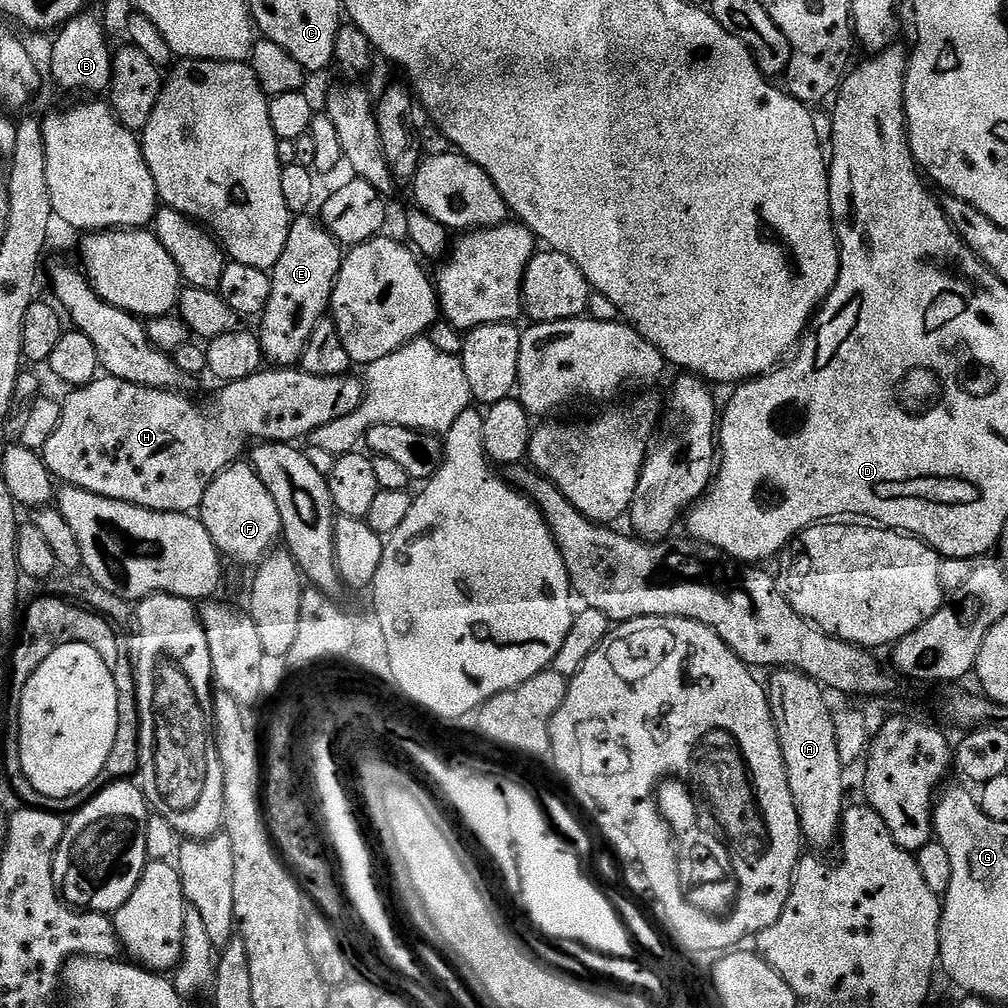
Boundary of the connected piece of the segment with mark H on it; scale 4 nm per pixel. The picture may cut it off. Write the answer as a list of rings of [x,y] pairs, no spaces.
[[[272,366],[267,370],[233,384],[224,384],[220,408],[204,409],[191,404],[184,396],[176,396],[180,394],[172,390],[143,388],[122,378],[101,375],[87,387],[69,391],[69,396],[62,400],[58,430],[50,434],[50,442],[42,449],[44,464],[61,485],[73,484],[90,494],[155,512],[195,513],[212,479],[223,468],[237,463],[243,457],[240,455],[244,447],[246,452],[253,442],[291,444],[303,441],[320,426],[351,415],[363,402],[364,384],[359,379],[356,381],[355,375],[318,378],[296,366]]]

